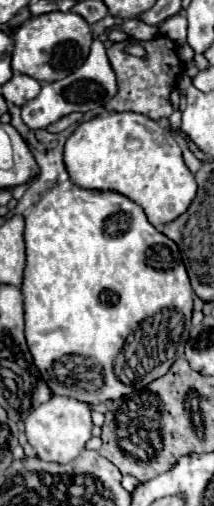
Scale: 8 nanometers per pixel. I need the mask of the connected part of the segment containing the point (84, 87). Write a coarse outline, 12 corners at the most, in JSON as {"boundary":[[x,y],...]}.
{"boundary":[[101,40],[71,76],[21,106],[31,128],[113,100],[117,76]]}

